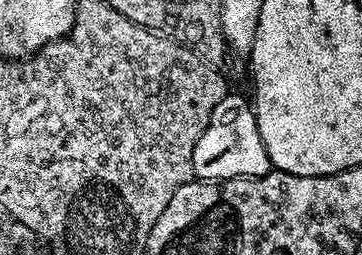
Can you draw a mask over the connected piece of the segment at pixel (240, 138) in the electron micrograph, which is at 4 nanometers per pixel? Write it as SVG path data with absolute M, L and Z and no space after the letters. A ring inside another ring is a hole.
M229 93L214 105L214 113L210 113L210 121L198 137L198 145L194 145L192 154L192 173L200 181L223 181L225 179L256 179L273 170L270 157L266 153L266 145L262 145L262 137L258 133L258 121L251 102L248 103L240 95Z

